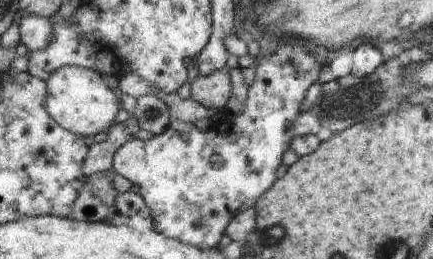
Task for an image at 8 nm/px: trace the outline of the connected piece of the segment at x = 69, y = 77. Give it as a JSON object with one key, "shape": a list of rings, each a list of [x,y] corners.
{"shape":[[[69,65],[53,73],[48,80],[48,106],[50,113],[67,130],[83,136],[97,136],[110,130],[115,114],[119,112],[119,102],[113,90],[107,86],[105,76],[99,71]]]}

